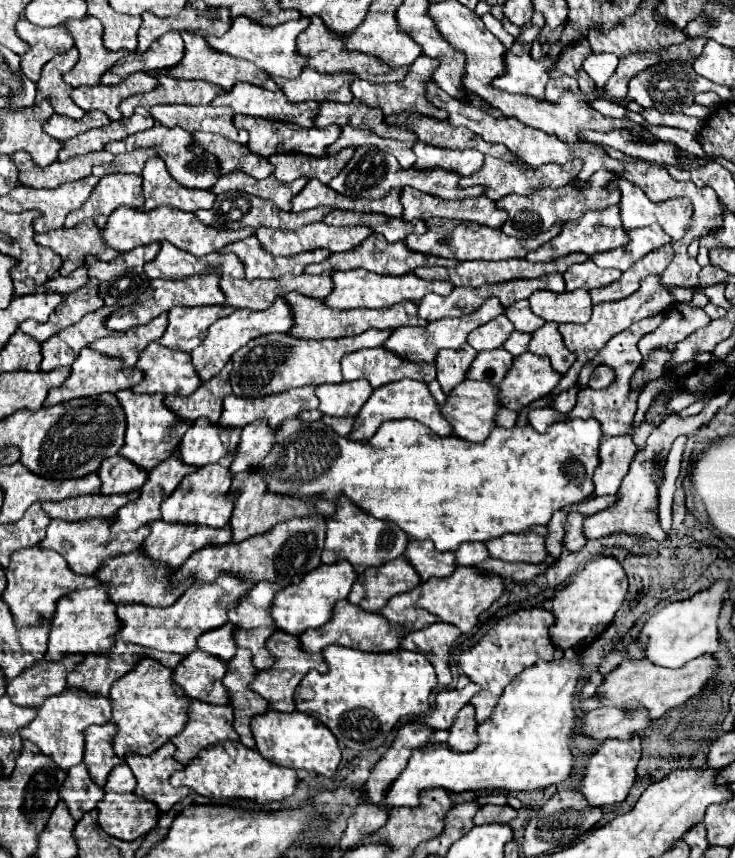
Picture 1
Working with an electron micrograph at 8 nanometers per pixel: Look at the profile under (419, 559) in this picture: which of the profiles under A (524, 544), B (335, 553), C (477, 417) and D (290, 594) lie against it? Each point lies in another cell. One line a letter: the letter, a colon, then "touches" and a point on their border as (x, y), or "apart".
A: apart
B: touches (406, 547)
C: apart
D: apart

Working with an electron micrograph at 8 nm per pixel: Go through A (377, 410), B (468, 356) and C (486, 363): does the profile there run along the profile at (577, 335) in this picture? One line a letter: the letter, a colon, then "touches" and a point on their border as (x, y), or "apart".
A: apart
B: apart
C: apart

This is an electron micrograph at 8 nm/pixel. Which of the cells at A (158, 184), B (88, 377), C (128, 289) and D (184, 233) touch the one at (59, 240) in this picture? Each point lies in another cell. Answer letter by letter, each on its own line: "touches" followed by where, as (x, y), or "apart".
A: apart
B: apart
C: touches (99, 259)
D: touches (104, 243)

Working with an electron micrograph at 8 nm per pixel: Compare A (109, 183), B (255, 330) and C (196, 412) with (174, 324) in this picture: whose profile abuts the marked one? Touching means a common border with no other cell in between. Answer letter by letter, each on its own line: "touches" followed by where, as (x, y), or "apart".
A: apart
B: touches (209, 327)
C: apart

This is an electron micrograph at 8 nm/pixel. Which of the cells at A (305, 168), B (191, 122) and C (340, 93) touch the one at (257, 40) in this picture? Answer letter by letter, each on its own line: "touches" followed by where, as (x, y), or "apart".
A: apart
B: apart
C: touches (289, 77)

